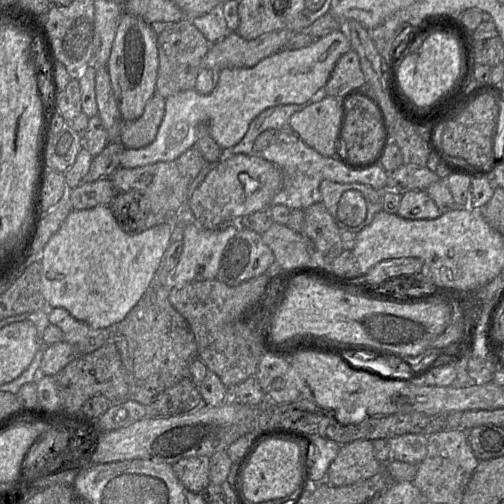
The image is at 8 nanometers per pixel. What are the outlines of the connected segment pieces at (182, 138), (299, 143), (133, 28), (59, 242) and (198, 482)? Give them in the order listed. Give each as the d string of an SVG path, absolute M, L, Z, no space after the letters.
M337 29L314 40L304 48L281 49L253 67L221 69L218 83L210 94L201 95L195 89L189 89L169 96L166 99L165 114L155 140L143 148L126 149L121 155L119 167L136 168L158 162L174 162L186 150L195 146L198 125L202 121L210 121L210 135L216 144L222 150L230 150L244 137L253 119L267 108L278 105L307 104L312 98L321 96L337 61L350 49L351 43L345 29Z
M288 128L278 131L269 146L258 154L277 165L282 172L282 187L271 200L271 205L285 205L289 209L305 210L315 203L322 202L320 184L324 180L337 183L361 183L377 191L386 190L388 172L381 165L364 171L351 170L333 157L321 155Z
M123 13L118 23L106 69L123 121L137 120L155 93L158 72L157 28L133 15Z
M109 206L72 210L59 230L49 239L39 256L40 291L49 308L64 308L75 319L94 328L108 328L124 320L139 303L158 273L164 252L171 242L173 223L166 221L139 234L124 232Z
M192 456L172 464L182 485L191 492L201 492L209 483L209 457Z

